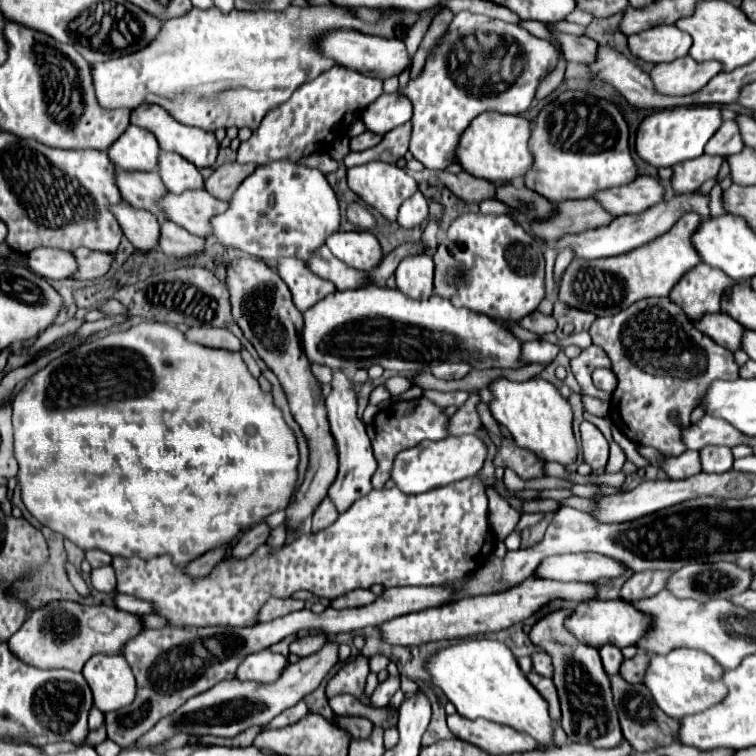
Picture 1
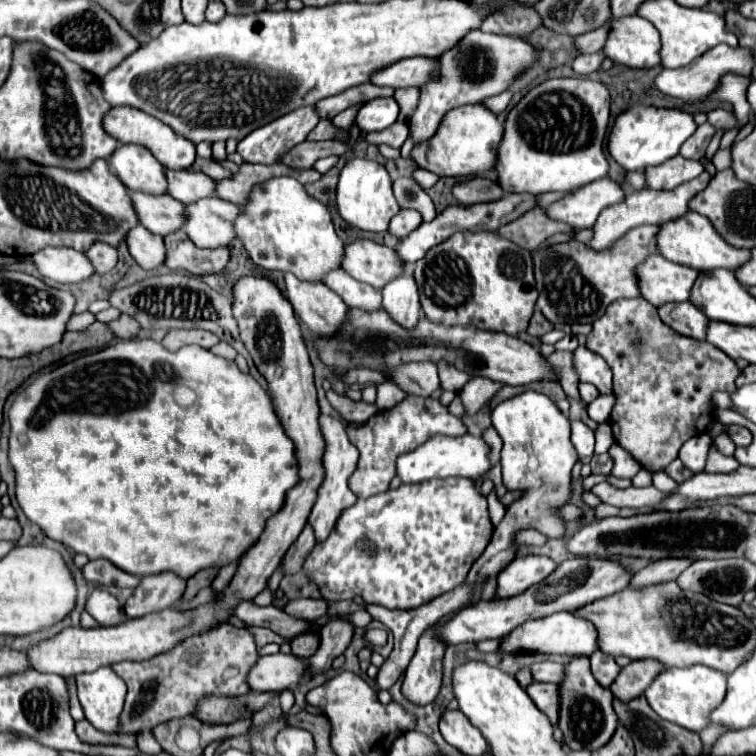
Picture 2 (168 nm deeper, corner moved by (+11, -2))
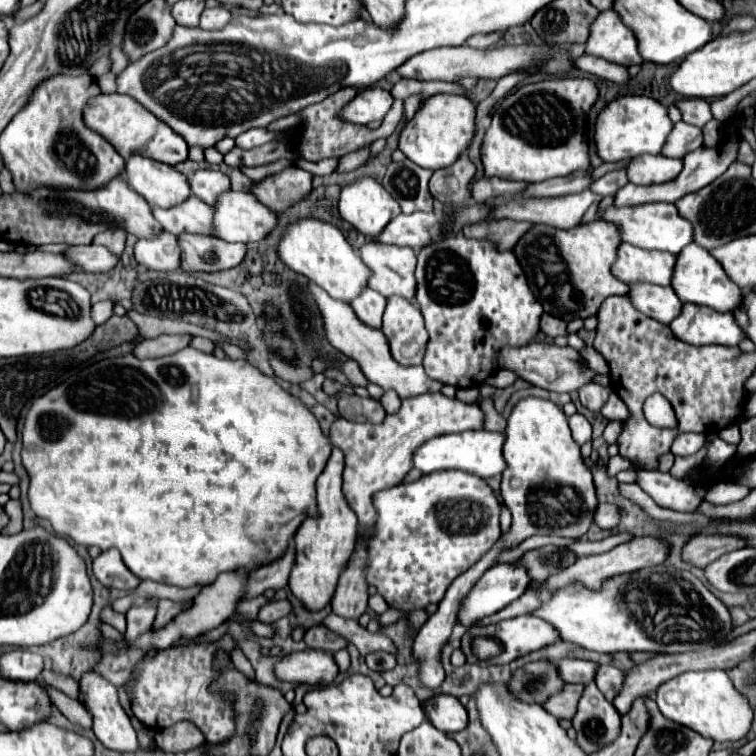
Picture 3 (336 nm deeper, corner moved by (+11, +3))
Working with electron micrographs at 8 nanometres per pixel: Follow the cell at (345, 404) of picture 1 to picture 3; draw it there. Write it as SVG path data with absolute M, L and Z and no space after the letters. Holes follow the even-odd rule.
M333 447L327 467L317 479L317 507L321 517L307 519L295 535L297 559L289 575L289 589L307 611L321 611L331 601L343 565L349 561L357 539L357 517L349 509L341 493L341 473L343 473L343 453Z

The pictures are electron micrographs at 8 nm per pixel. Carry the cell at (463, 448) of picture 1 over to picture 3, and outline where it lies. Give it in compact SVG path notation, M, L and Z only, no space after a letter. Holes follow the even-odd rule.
M463 431L463 433L449 433L435 437L427 441L413 457L413 463L419 471L423 473L433 473L441 469L461 469L469 471L473 475L481 475L483 479L499 475L505 471L507 463L503 459L503 443L505 443L505 433L493 433L493 431Z

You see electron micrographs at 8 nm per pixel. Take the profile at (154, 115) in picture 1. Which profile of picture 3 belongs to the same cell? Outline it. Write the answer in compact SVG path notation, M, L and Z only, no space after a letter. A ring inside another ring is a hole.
M101 93L97 95L97 99L91 99L89 105L85 105L85 125L91 131L97 131L105 139L109 139L109 143L113 143L113 147L123 155L123 159L135 153L145 155L165 165L177 165L187 159L189 147L185 139L177 135L171 127L161 123L161 119L157 119L151 111L141 107L141 103L137 103L135 99L127 95L119 95L119 93L103 95Z

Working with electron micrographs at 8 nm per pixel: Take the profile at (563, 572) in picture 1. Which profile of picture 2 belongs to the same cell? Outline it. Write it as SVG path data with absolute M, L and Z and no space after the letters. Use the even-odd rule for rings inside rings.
M523 556L515 558L509 568L505 568L499 574L499 586L495 598L509 598L517 596L519 592L525 592L529 586L539 584L545 580L553 570L557 568L557 562L547 556Z

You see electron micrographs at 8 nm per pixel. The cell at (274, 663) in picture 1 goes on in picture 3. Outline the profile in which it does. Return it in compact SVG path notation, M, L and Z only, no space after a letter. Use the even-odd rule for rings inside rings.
M301 651L293 653L287 659L275 665L275 673L279 679L309 683L309 685L329 685L335 681L339 667L331 653L327 651Z

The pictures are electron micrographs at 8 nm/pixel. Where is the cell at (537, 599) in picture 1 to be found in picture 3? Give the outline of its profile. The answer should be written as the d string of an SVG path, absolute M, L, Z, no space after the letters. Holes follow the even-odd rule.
M637 537L629 543L623 543L623 545L617 545L615 549L607 551L607 553L601 553L601 555L589 555L589 557L579 557L571 567L567 569L561 569L557 575L549 577L545 583L539 583L539 589L541 591L525 591L517 601L513 601L511 605L507 605L505 609L501 609L499 613L491 615L491 617L485 617L479 625L489 625L489 623L499 623L503 619L511 619L511 617L517 617L517 615L525 615L533 609L537 609L543 601L547 601L551 597L551 591L557 589L557 587L563 587L567 583L573 583L573 581L579 581L591 589L597 589L601 585L603 579L609 579L613 575L619 575L619 573L633 573L633 571L639 571L639 569L645 569L645 567L653 567L653 565L661 565L667 555L669 555L669 543L659 539L659 537Z

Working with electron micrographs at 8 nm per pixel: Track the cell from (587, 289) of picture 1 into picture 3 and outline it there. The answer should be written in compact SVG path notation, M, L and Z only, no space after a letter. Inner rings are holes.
M595 219L591 223L579 223L569 231L561 231L549 225L533 225L517 241L513 253L517 255L529 287L537 295L545 313L573 321L577 317L587 319L595 315L607 297L625 295L629 291L629 287L615 279L611 273L619 243L619 229L613 223Z

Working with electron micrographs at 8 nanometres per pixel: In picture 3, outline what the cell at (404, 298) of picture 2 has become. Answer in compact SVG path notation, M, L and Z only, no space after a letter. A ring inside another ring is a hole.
M389 297L383 315L383 327L389 341L391 355L401 361L401 365L421 365L427 345L427 331L423 325L423 315L403 297Z

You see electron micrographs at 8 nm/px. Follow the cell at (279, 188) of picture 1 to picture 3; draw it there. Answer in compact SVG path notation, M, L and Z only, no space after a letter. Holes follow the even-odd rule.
M303 219L291 225L279 243L281 261L293 271L305 275L309 281L325 289L333 299L351 303L355 297L363 293L369 281L369 267L361 261L355 249L345 241L341 231L331 223L323 223L317 219Z

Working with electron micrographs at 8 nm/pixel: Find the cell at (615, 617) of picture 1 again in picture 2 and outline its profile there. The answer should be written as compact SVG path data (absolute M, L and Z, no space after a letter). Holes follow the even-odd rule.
M557 612L547 618L527 620L503 638L501 648L505 652L541 652L541 654L567 654L567 656L591 656L597 650L597 628L589 620L581 620L573 612Z

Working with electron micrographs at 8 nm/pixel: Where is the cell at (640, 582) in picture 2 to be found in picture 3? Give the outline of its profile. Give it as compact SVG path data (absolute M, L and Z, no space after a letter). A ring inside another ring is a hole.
M699 533L685 545L683 559L695 567L707 567L709 563L717 561L721 555L741 547L747 547L747 543L739 535Z

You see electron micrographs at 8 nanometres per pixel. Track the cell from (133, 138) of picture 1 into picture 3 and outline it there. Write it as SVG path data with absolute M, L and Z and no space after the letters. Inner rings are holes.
M131 155L125 163L125 173L129 187L151 205L175 207L177 203L183 203L183 199L191 197L187 175L175 171L171 165Z

